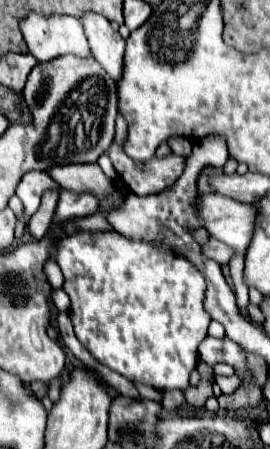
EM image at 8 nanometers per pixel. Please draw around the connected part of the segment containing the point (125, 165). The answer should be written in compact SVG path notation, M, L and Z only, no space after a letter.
M118 116L116 138L114 138L112 148L108 150L108 156L110 156L116 172L124 180L124 184L130 188L130 192L134 192L138 196L148 196L148 194L160 192L162 188L168 188L170 184L174 184L174 180L182 174L184 160L182 160L182 156L176 156L173 153L162 159L154 156L144 162L143 168L138 168L136 162L122 152L120 144L124 138L126 138L126 122L122 120L122 116Z

